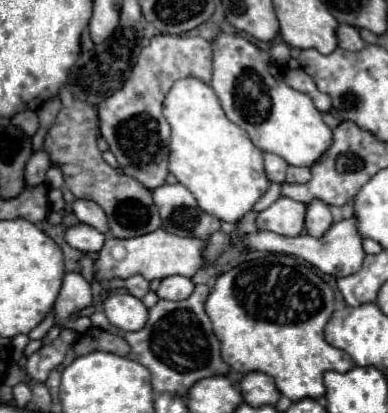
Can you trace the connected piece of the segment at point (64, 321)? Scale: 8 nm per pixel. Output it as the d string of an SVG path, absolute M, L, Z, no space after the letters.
M64 274L62 290L54 304L54 322L60 328L70 328L70 316L84 310L92 302L92 288L80 274Z

